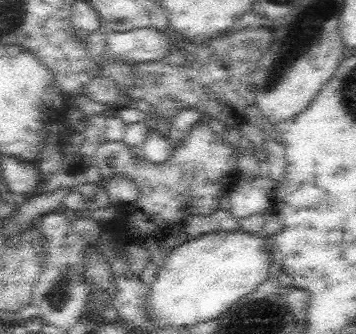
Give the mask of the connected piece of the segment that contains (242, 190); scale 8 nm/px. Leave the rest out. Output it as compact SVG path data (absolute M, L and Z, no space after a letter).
M259 176L253 182L237 178L225 192L229 198L229 214L237 222L253 214L271 216L275 186L277 184L269 176Z

